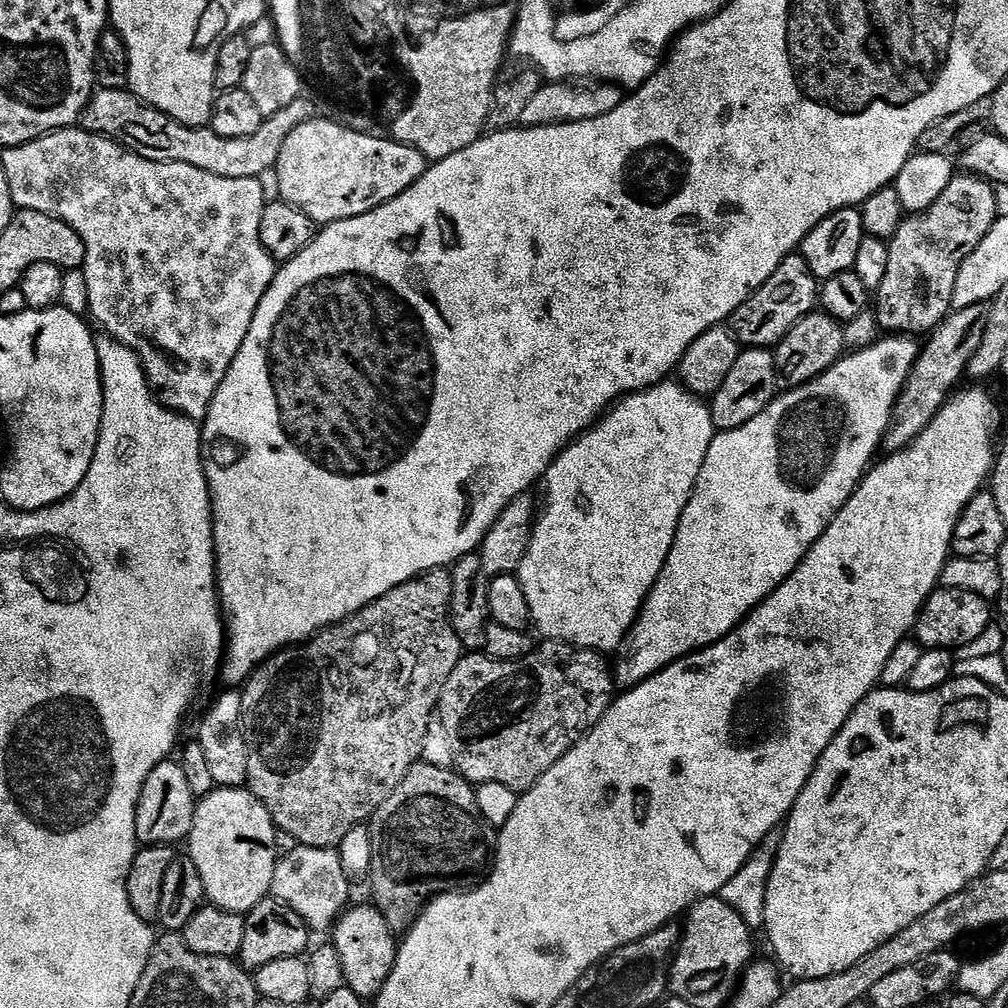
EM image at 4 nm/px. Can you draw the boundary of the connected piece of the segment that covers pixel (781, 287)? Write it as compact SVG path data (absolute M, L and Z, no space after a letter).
M799 254L787 256L774 274L738 310L734 310L730 327L736 341L744 348L775 349L777 344L794 330L803 316L808 316L818 304L818 281L806 258Z

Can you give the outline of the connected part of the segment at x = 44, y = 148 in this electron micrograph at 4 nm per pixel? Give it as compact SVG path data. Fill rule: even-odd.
M79 126L71 128L61 128L58 132L49 132L46 136L40 136L36 140L31 140L25 144L19 144L13 148L3 149L2 166L6 170L6 178L10 182L10 192L12 194L12 203L20 210L38 210L42 214L50 214L54 218L58 218L62 222L66 222L79 236L86 246L86 258L84 259L83 273L86 278L86 294L88 295L88 312L98 323L101 324L103 331L112 339L117 340L119 344L124 344L130 350L134 350L140 358L140 364L144 367L144 373L148 376L148 385L152 387L156 393L157 400L161 404L165 404L171 412L182 414L191 420L202 422L208 417L210 410L210 402L214 398L214 394L218 390L218 386L222 384L222 378L226 376L226 370L230 370L230 362L234 362L234 358L238 354L238 350L242 350L242 342L246 342L246 334L250 330L250 326L254 320L254 314L258 310L258 306L262 302L262 298L266 294L268 287L274 282L277 261L272 259L270 253L266 250L266 246L262 246L262 238L260 231L262 230L262 210L265 201L262 186L257 178L218 178L218 174L206 174L206 170L198 170L198 166L186 166L182 162L154 162L150 158L142 158L138 154L134 154L130 149L124 148L121 144L116 144L112 140L107 140L105 136L96 136L93 132L85 132Z

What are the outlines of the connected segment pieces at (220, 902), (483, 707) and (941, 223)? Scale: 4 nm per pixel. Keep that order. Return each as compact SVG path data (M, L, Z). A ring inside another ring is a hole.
M216 788L197 803L186 856L202 874L205 897L215 907L247 914L269 899L278 859L277 831L266 806L251 790Z
M559 642L541 643L525 660L519 662L515 660L493 660L487 654L468 654L459 662L458 666L454 666L454 670L450 674L450 678L446 682L446 686L440 695L440 703L438 705L438 717L442 724L449 731L450 746L453 748L453 762L455 771L459 772L469 784L475 786L477 784L485 784L486 782L502 782L502 786L510 786L510 790L514 790L517 794L523 794L529 788L533 788L542 778L542 774L546 774L546 770L550 770L550 766L554 766L565 756L574 744L577 744L588 731L602 718L602 714L606 714L606 710L611 706L614 699L614 672L603 655L598 652L591 652L589 648L573 648L570 644L562 644Z
M956 174L950 186L942 190L934 206L924 212L905 215L904 221L888 241L890 263L886 266L886 278L882 278L882 286L874 292L874 311L881 331L895 335L928 334L950 315L953 311L954 282L958 282L958 270L962 270L962 262L970 258L970 254L979 246L982 238L986 238L996 220L995 193L995 187L980 176Z

